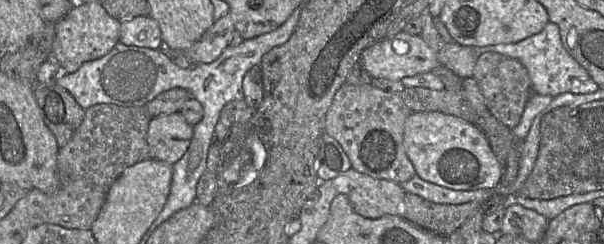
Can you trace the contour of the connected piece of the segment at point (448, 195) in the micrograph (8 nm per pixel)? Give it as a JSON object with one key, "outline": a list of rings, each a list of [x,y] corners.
{"outline":[[[415,175],[400,186],[406,193],[417,195],[430,202],[440,204],[464,204],[468,202],[487,202],[492,197],[493,190],[454,190],[438,184],[425,181]]]}

